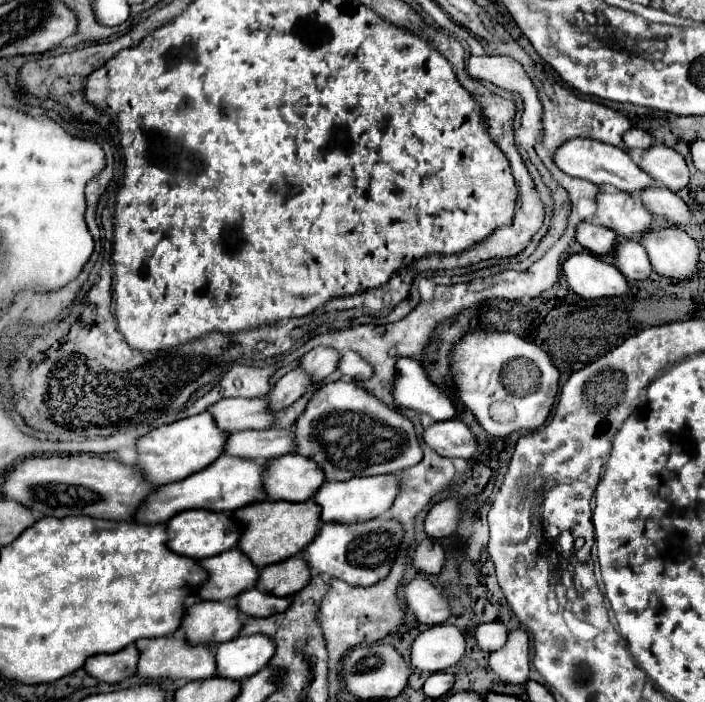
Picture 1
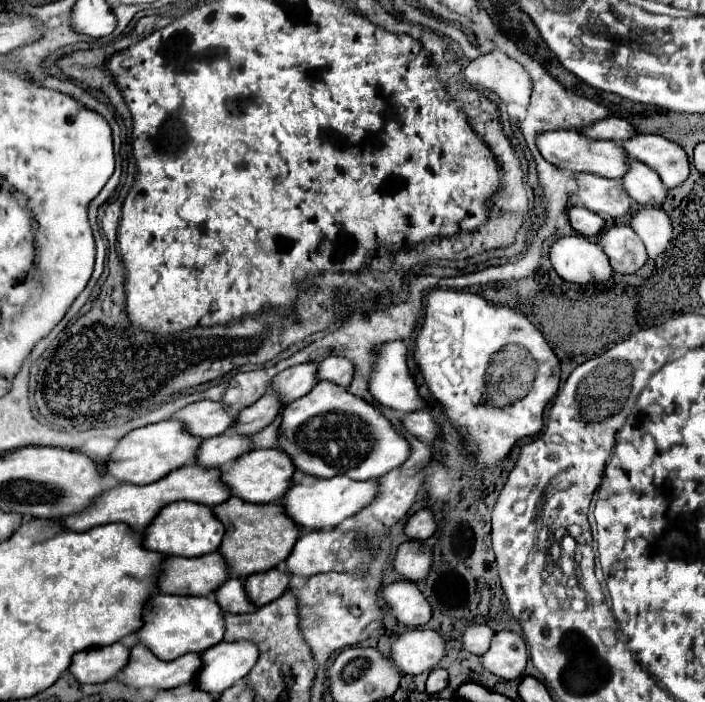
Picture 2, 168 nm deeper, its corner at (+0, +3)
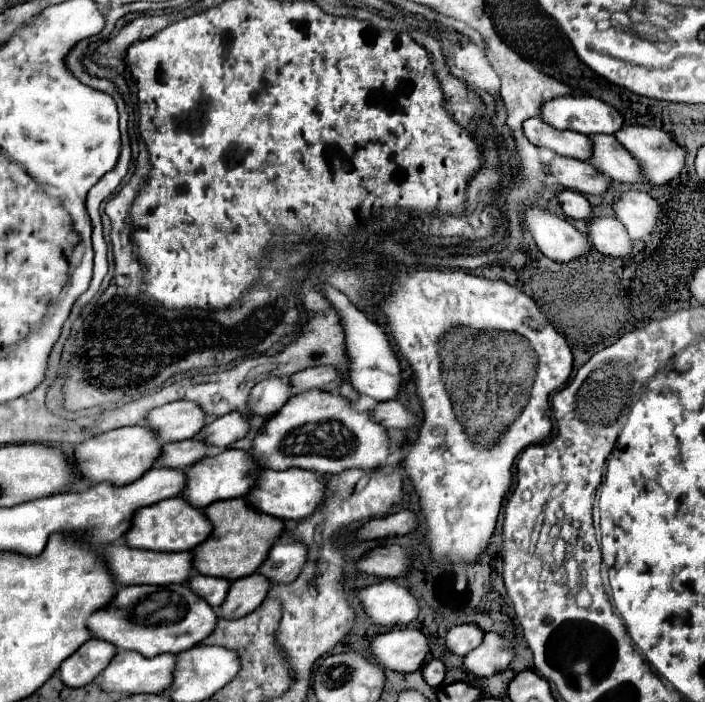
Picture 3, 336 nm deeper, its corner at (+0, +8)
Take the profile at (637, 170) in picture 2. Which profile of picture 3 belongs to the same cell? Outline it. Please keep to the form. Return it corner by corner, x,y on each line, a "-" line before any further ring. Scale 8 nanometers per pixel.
595,134
593,140
593,156
591,164
611,180
629,184
629,186
643,186
647,184
645,176
641,176
641,164
629,156
629,152
617,142
615,136

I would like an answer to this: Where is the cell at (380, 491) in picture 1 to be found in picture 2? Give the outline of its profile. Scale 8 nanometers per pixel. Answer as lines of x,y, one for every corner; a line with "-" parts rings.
297,471
291,479
289,491
281,497
281,505
285,513
297,523
307,529
333,529
347,517
353,517
357,511
361,511
375,493
375,481
353,481
349,477
333,477
333,479
319,479
307,473

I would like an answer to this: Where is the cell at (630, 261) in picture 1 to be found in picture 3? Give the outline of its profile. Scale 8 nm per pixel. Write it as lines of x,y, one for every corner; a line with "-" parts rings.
613,216
593,218
589,224
589,236
593,248
611,258
625,258
633,250
633,240
629,240
625,226

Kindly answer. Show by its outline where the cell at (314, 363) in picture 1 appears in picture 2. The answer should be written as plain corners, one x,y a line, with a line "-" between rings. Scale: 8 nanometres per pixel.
301,363
289,367
273,377
269,391
277,393
283,405
289,405
291,401
307,395
313,389
313,385
317,383
315,373
317,373
317,363

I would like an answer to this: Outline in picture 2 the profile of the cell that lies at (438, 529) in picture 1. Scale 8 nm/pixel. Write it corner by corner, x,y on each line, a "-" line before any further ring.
429,509
417,511
413,517
409,517
407,525
403,527
405,537
409,539
427,539
435,533
435,519

